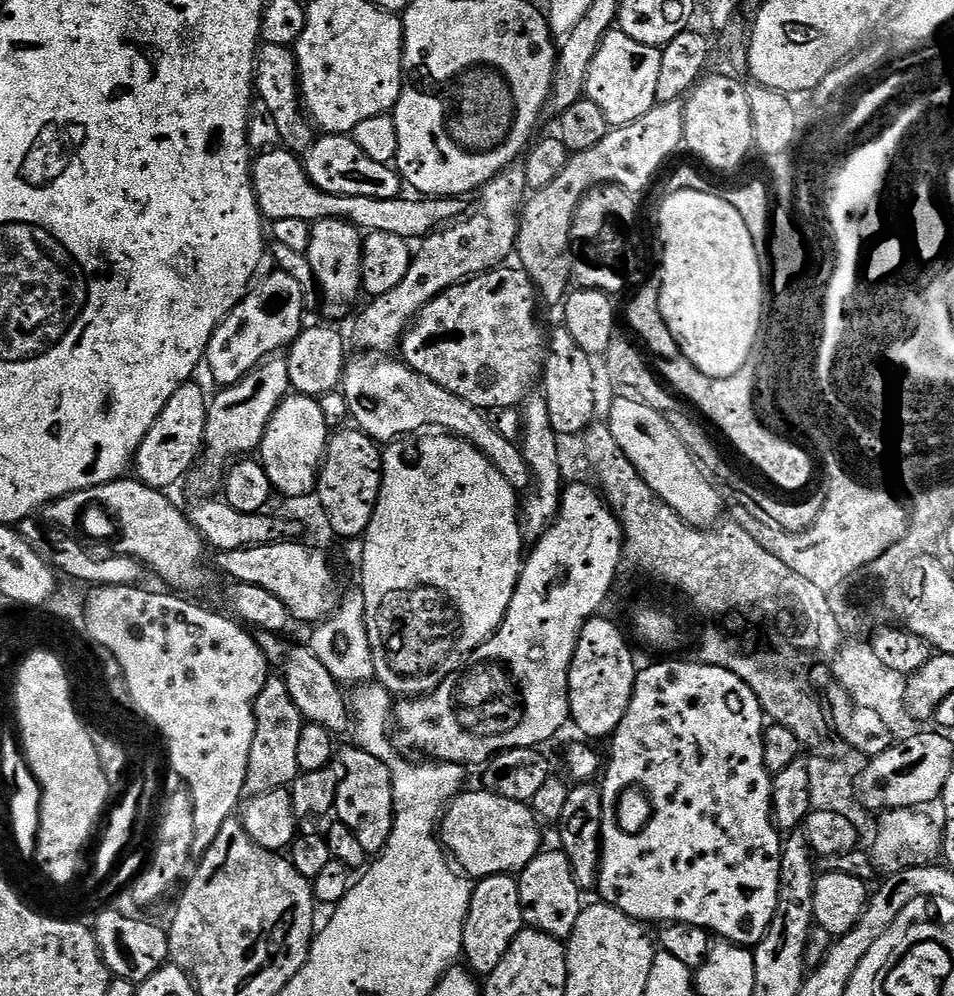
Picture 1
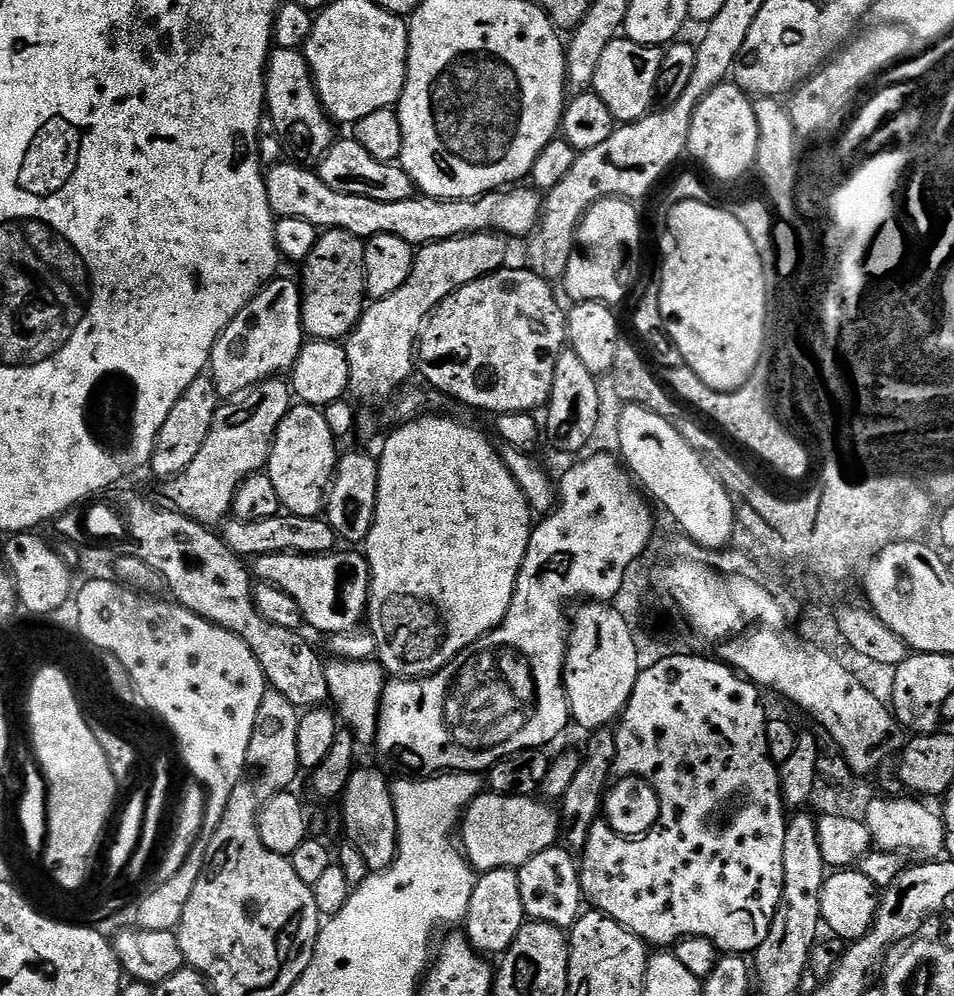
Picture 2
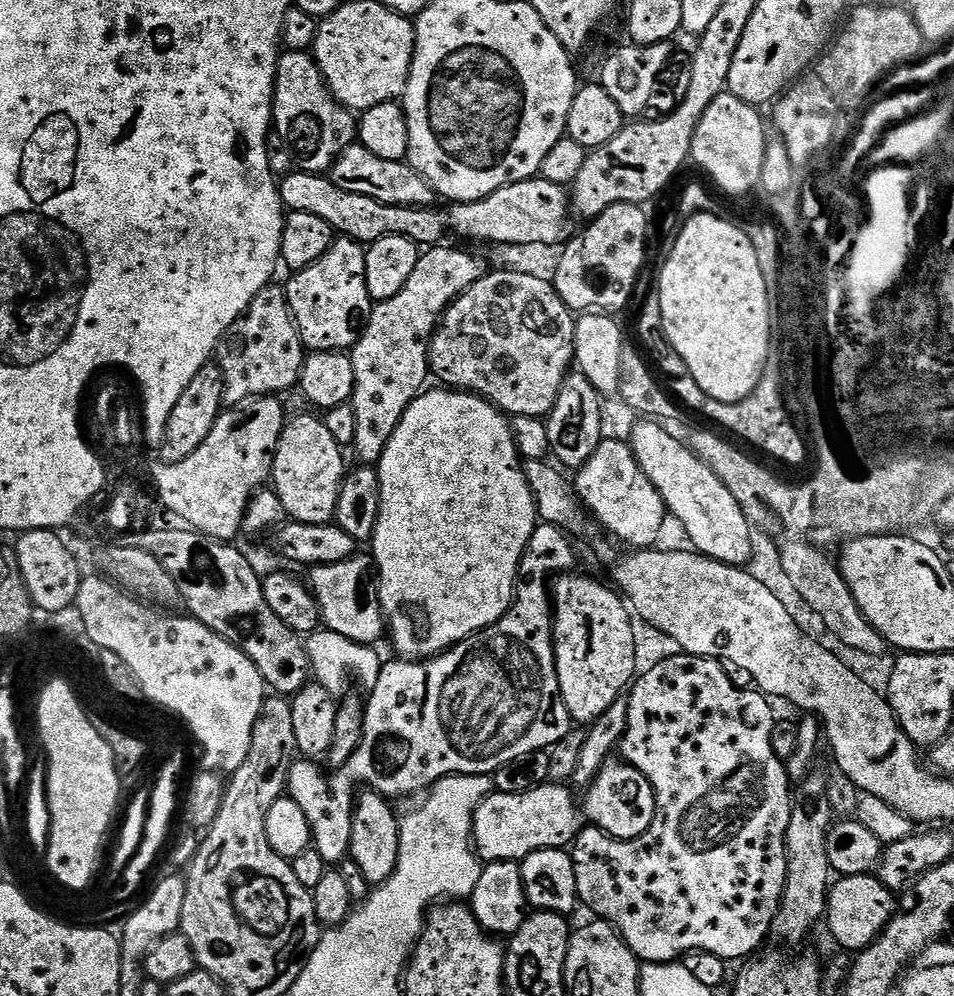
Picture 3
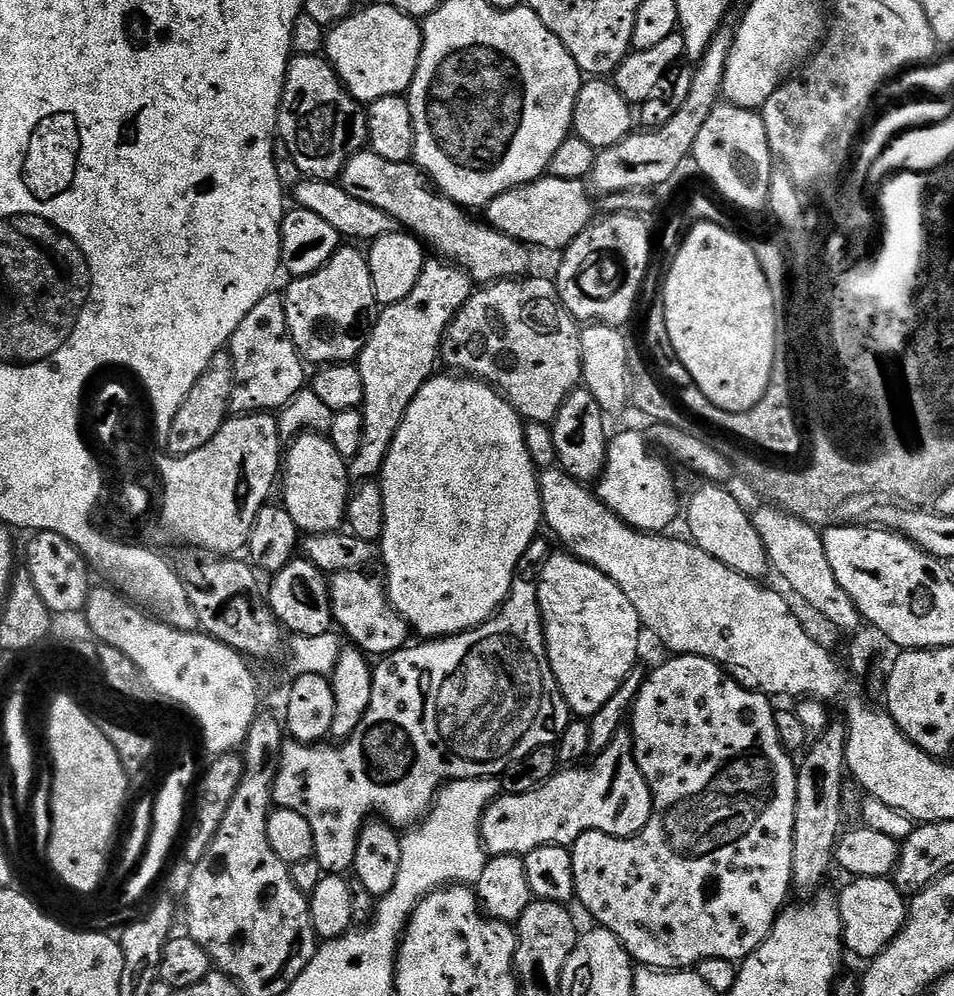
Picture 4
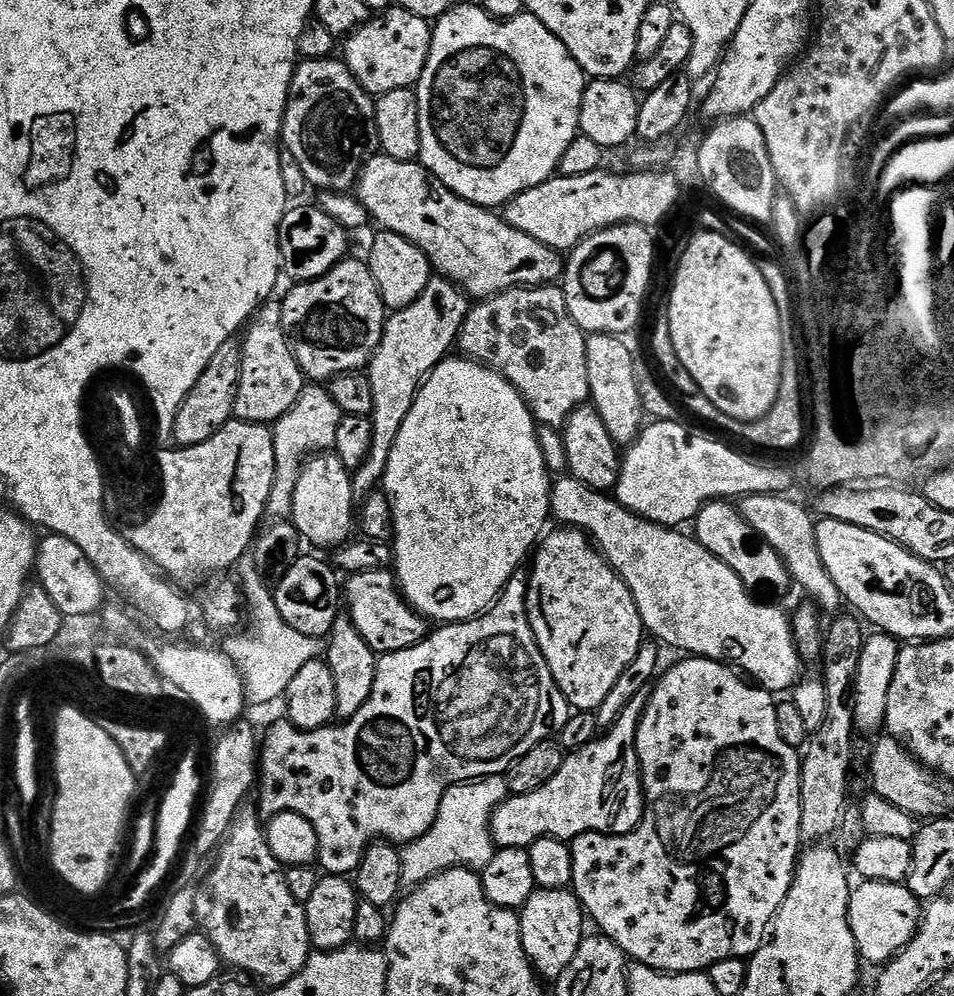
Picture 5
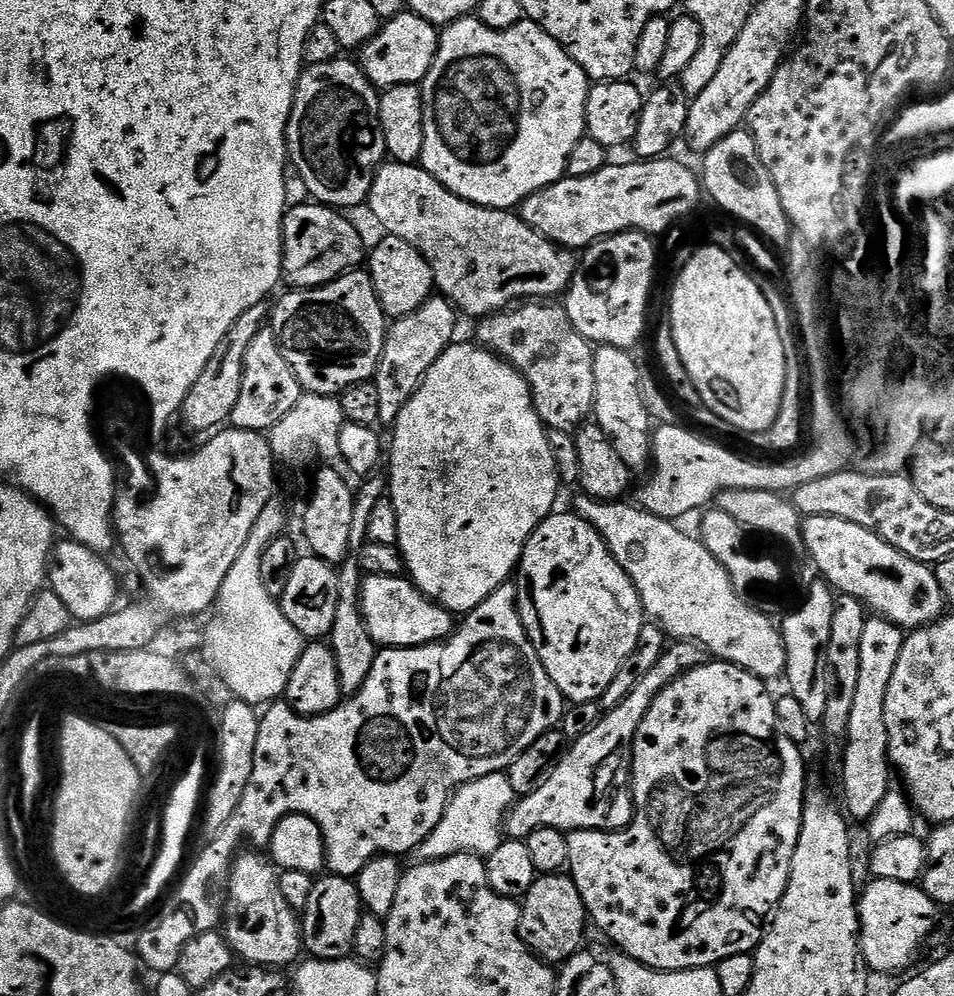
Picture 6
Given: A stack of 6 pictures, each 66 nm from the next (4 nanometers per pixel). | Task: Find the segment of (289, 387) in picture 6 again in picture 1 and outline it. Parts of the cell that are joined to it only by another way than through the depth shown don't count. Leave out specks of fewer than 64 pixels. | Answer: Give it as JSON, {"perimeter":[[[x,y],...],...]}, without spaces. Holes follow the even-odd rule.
{"perimeter":[[[272,270],[269,276],[261,275],[249,288],[248,293],[230,310],[230,314],[212,331],[206,353],[206,368],[212,380],[220,388],[228,388],[244,380],[265,360],[283,353],[295,342],[304,321],[304,299],[306,293],[290,274]]]}

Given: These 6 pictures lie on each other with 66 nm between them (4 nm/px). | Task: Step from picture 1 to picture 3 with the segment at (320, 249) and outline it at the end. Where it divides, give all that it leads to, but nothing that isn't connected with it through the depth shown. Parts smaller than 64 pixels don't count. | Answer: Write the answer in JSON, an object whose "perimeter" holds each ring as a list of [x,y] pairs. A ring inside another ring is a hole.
{"perimeter":[[[348,236],[333,239],[332,245],[322,254],[322,258],[318,258],[318,262],[291,273],[292,281],[286,284],[288,311],[291,312],[293,320],[296,321],[300,340],[309,353],[342,352],[351,350],[356,345],[356,341],[360,339],[362,322],[367,321],[374,307],[374,301],[368,294],[365,274],[365,245]]]}

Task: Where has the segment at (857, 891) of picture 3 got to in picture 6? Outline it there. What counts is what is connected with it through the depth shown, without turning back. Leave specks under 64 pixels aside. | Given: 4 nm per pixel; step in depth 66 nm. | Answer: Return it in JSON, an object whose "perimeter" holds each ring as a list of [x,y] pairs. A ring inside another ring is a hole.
{"perimeter":[[[872,878],[858,896],[860,954],[873,973],[900,972],[916,960],[920,947],[936,928],[938,905],[916,884]]]}

